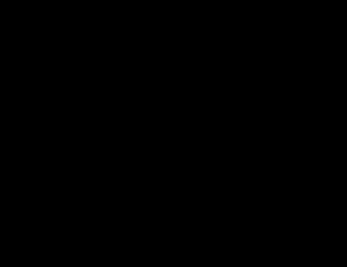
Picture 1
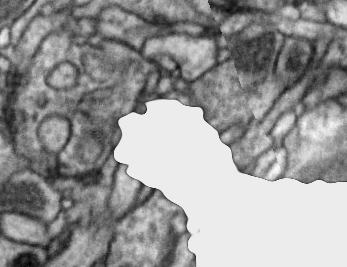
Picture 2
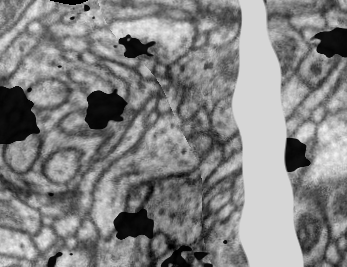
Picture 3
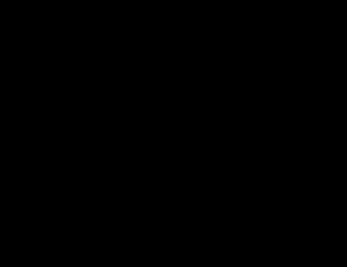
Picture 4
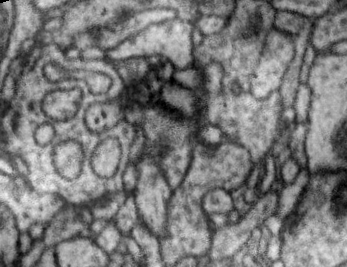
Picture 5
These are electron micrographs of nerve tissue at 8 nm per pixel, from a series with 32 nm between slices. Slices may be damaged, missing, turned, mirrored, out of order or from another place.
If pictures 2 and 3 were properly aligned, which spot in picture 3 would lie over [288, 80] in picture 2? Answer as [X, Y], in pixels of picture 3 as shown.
[309, 87]

